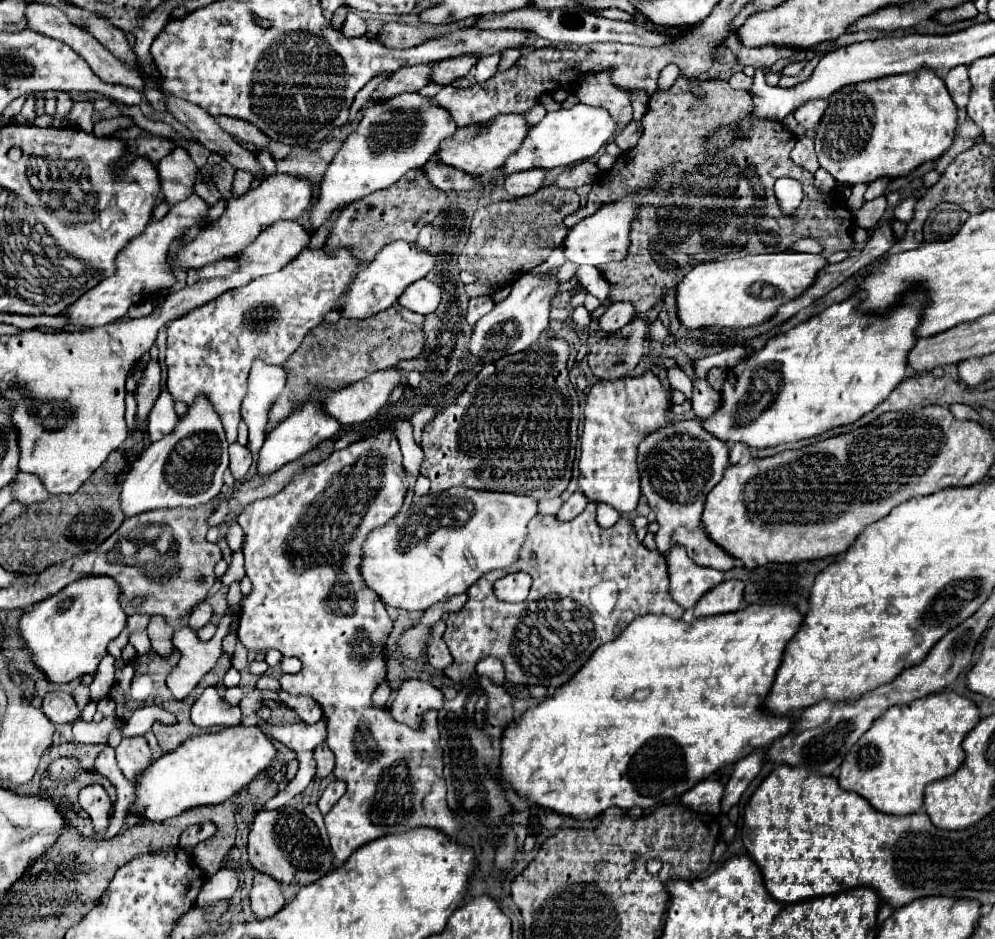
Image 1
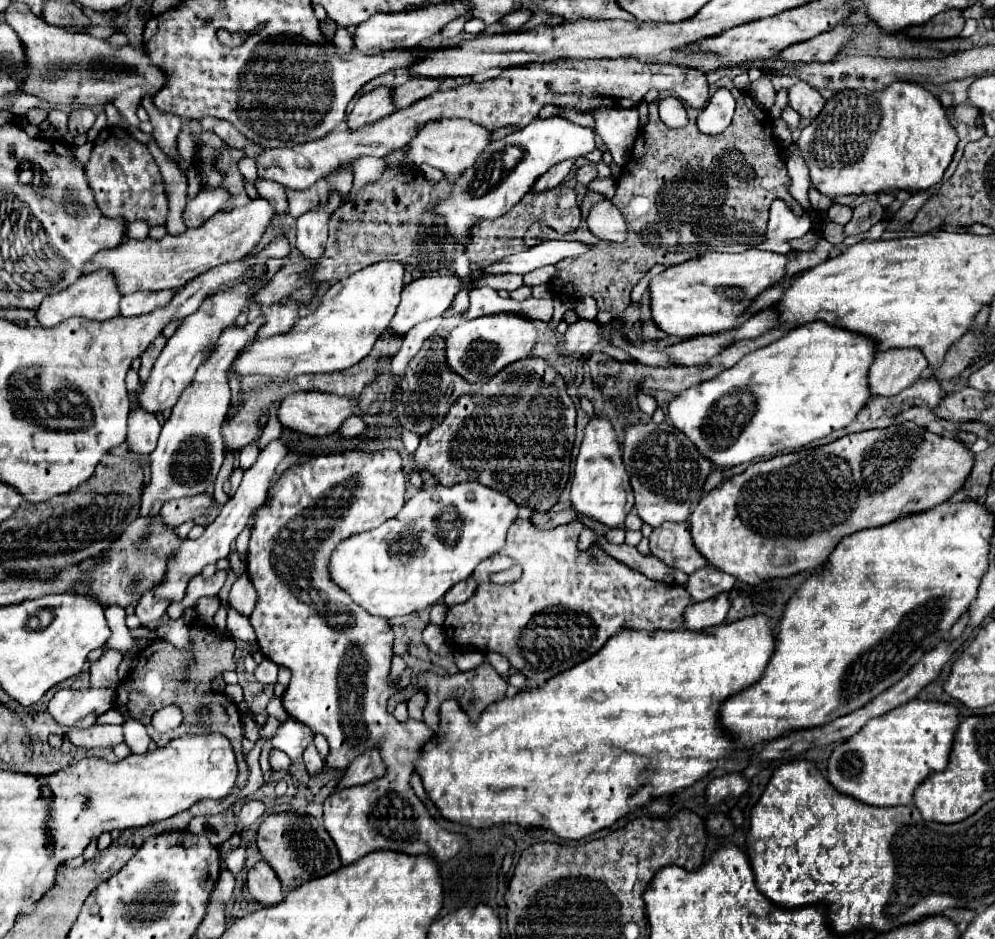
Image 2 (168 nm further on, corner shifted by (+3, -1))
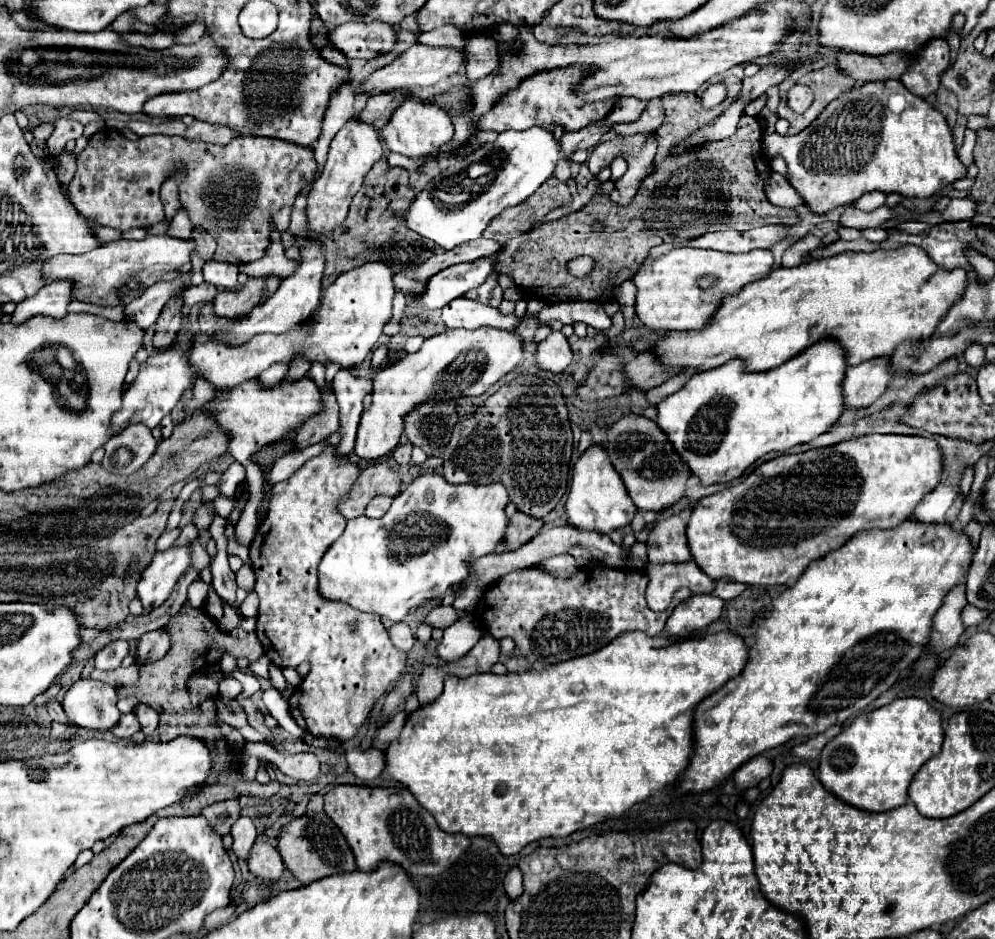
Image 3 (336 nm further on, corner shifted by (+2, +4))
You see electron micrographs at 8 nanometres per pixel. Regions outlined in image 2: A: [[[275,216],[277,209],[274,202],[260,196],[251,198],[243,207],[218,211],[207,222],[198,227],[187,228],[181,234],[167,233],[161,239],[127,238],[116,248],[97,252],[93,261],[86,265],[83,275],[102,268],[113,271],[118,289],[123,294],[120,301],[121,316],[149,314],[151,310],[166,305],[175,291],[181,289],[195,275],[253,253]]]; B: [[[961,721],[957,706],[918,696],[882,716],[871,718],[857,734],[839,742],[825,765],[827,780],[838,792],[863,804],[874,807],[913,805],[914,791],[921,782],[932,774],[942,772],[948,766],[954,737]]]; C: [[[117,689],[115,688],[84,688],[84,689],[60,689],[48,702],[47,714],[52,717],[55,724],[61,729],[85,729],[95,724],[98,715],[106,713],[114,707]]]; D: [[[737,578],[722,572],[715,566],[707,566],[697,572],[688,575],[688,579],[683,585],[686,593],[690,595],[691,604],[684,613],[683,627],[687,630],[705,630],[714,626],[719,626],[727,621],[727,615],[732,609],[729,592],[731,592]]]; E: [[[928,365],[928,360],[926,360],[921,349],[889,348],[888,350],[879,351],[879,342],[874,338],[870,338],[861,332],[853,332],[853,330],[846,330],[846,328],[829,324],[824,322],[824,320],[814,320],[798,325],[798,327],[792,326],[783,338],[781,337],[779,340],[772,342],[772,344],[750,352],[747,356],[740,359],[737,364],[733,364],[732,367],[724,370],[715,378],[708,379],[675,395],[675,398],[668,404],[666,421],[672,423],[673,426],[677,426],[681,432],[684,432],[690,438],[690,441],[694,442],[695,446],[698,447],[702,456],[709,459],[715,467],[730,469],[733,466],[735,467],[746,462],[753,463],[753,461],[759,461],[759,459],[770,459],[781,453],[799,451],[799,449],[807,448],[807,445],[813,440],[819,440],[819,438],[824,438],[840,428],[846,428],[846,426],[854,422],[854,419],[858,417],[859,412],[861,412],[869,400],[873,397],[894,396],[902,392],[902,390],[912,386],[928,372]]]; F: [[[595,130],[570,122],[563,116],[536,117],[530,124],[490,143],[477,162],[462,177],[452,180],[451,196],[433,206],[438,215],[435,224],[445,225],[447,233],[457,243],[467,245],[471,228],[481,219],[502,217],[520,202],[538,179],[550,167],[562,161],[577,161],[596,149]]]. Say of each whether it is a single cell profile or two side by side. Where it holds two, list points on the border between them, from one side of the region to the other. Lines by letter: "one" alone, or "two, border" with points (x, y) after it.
A: two, border (175, 290), (173, 288), (157, 291), (138, 290), (123, 295)
B: one
C: one
D: two, border (727, 594), (720, 592), (714, 597), (691, 603)
E: two, border (878, 350), (867, 375), (873, 396)
F: one

